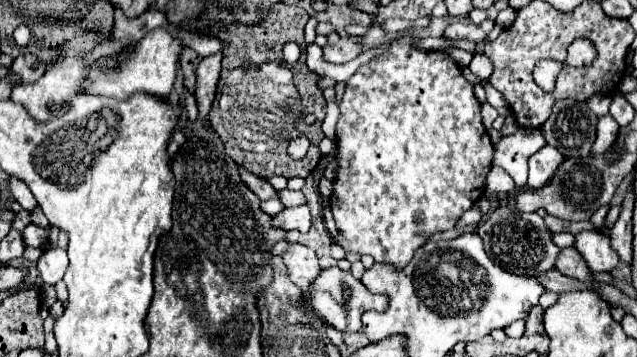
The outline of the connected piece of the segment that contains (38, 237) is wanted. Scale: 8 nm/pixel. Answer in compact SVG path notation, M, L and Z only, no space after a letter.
M28 224L22 232L24 236L24 242L26 246L38 246L42 248L46 242L48 242L48 236L50 236L50 228L42 228L38 224Z

